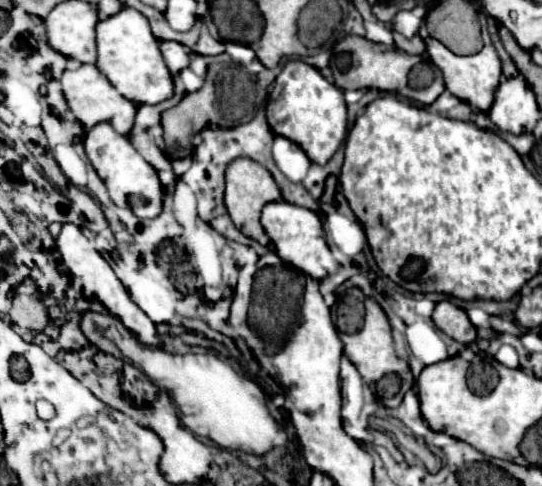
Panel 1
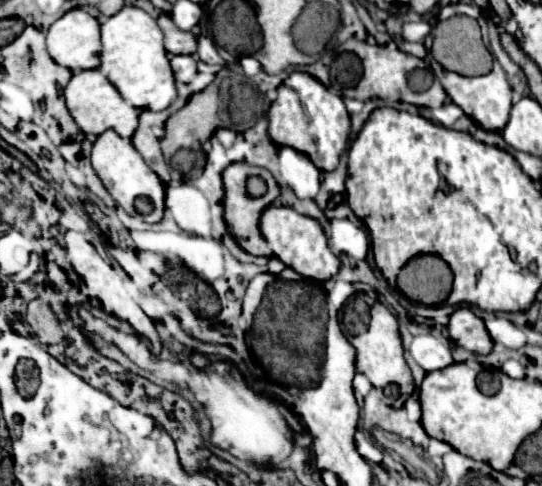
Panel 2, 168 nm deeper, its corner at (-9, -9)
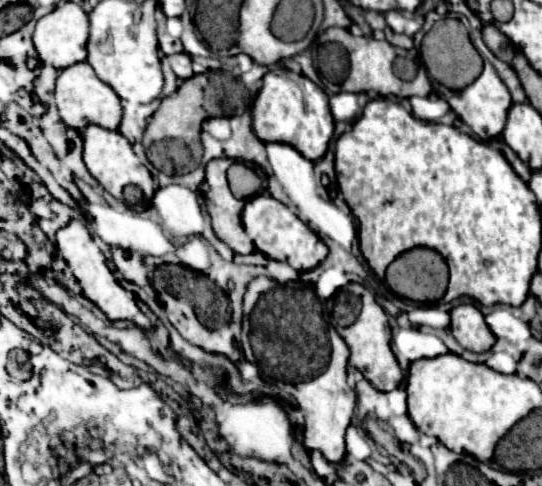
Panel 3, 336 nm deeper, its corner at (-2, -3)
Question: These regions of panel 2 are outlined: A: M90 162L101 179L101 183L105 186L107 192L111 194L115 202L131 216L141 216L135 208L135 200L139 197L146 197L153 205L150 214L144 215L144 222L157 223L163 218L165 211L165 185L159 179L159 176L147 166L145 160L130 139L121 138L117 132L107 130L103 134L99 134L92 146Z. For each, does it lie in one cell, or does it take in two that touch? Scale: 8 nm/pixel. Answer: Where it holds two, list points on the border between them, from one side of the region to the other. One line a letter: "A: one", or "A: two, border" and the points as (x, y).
A: one

